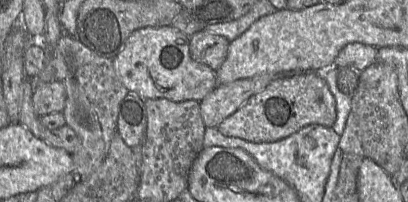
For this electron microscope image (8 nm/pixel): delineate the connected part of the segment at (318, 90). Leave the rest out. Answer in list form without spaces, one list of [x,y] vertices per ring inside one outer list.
[[[303,72],[279,75],[221,122],[217,129],[227,137],[266,143],[287,138],[308,125],[332,127],[335,121],[336,101],[325,81],[324,72]]]

